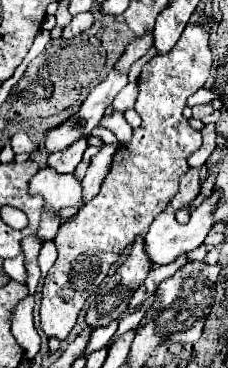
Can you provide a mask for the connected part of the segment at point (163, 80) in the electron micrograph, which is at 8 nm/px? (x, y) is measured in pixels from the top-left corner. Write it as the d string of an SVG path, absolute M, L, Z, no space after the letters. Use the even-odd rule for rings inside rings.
M198 22L186 24L170 54L152 58L144 64L138 78L140 94L134 106L142 118L140 128L134 130L132 140L114 156L100 192L80 208L72 220L62 224L52 240L58 258L44 278L40 306L40 326L46 336L64 340L70 334L86 298L106 280L110 268L120 260L120 254L136 238L148 234L152 220L166 210L168 202L178 192L178 180L188 172L186 160L202 144L200 132L188 126L182 110L188 96L204 86L210 66L212 54L208 48L208 34Z

